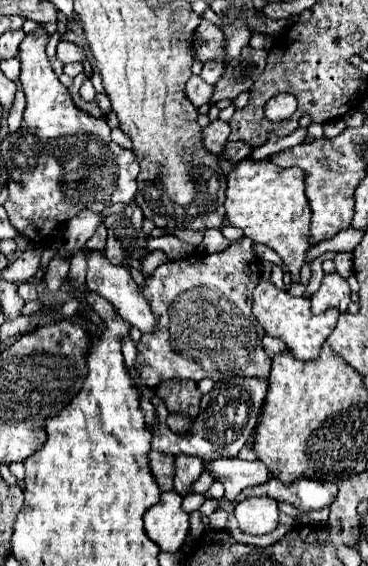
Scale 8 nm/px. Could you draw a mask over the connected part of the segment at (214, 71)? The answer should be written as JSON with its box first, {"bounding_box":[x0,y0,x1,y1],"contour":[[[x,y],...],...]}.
{"bounding_box":[200,62,224,84],"contour":[[[206,62],[200,76],[202,76],[204,82],[216,84],[224,76],[224,64],[222,62]]]}

